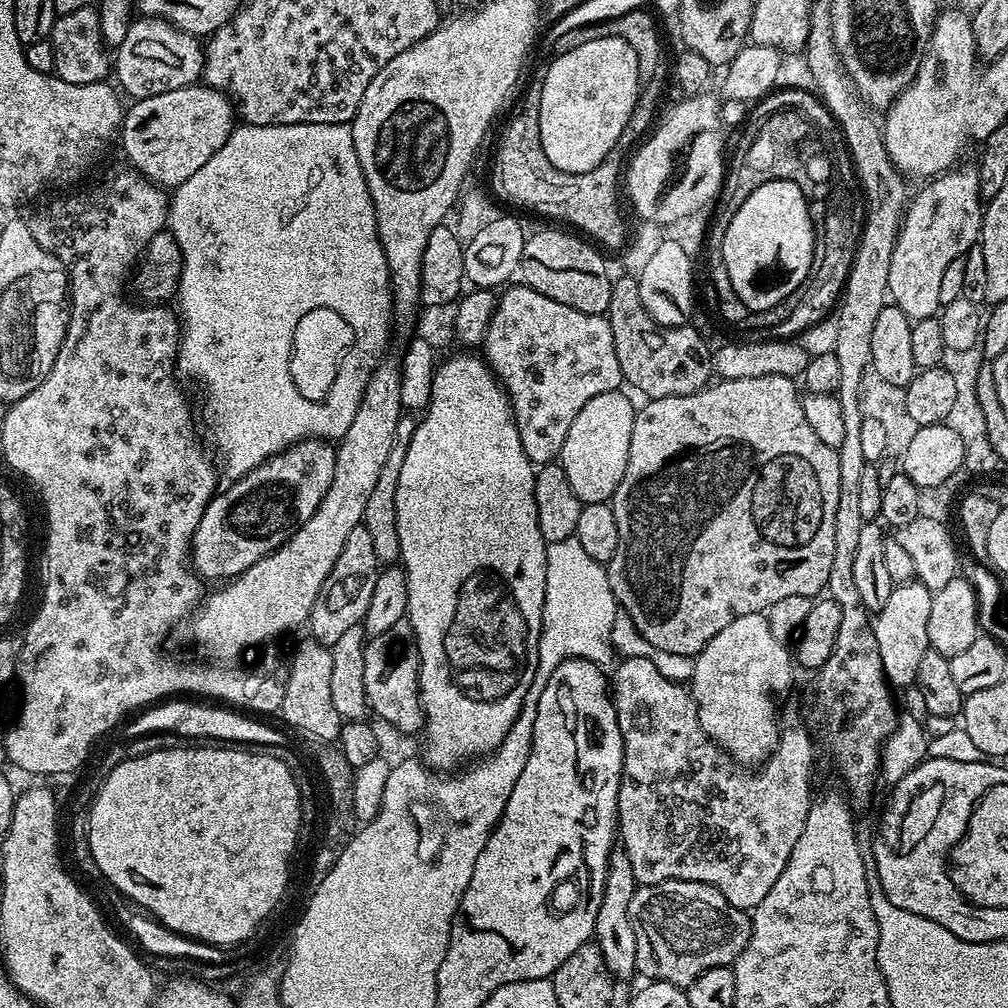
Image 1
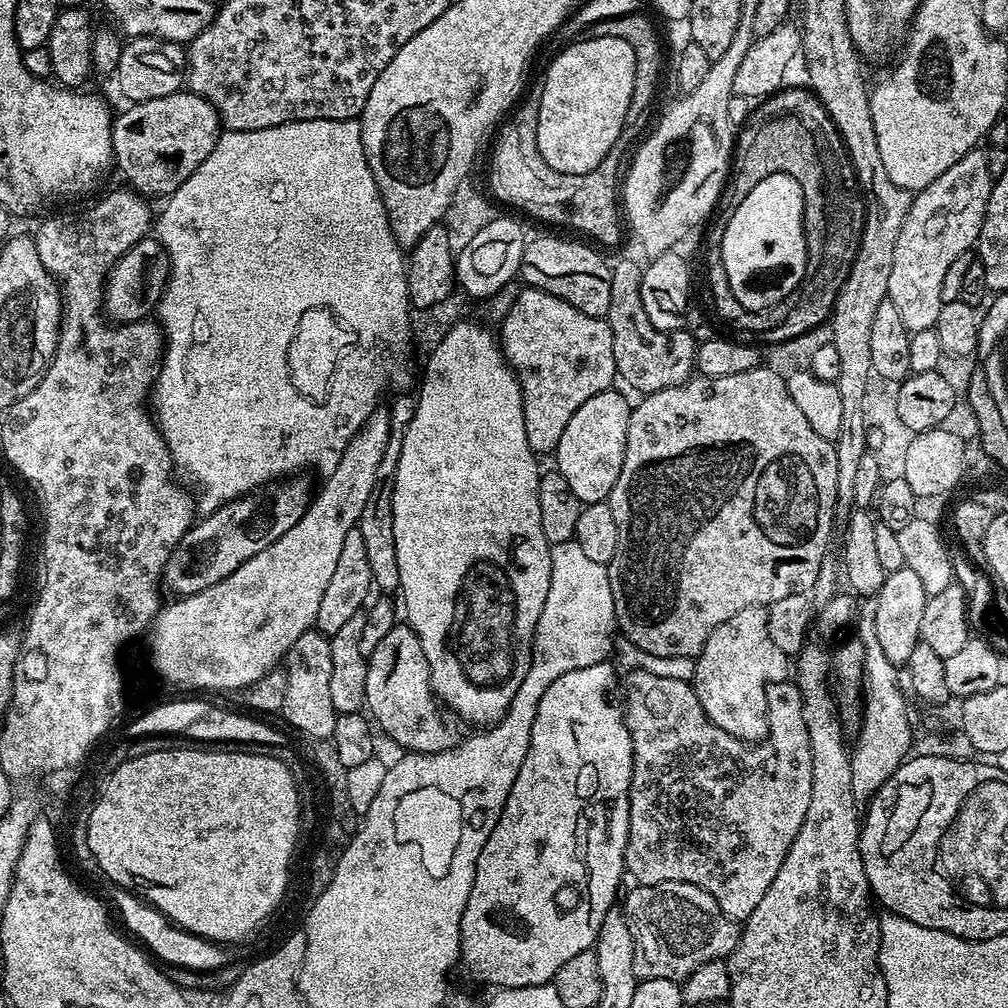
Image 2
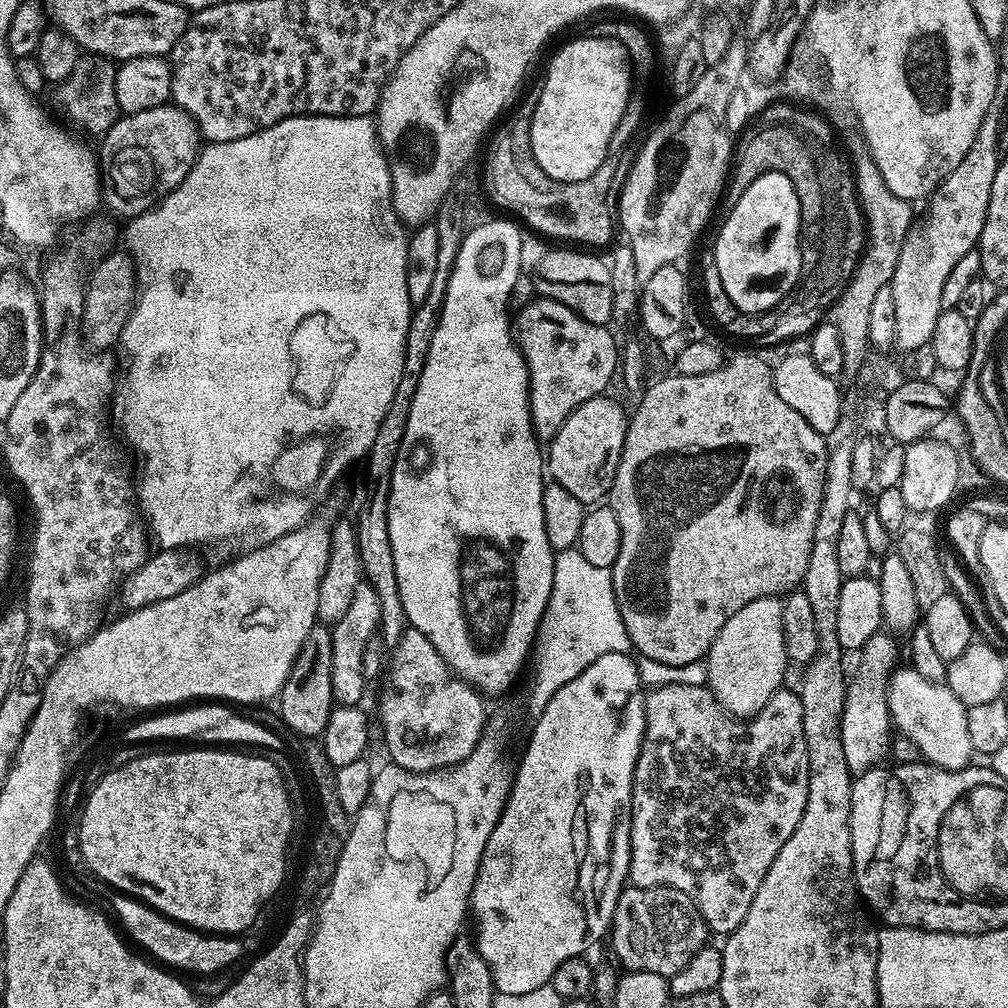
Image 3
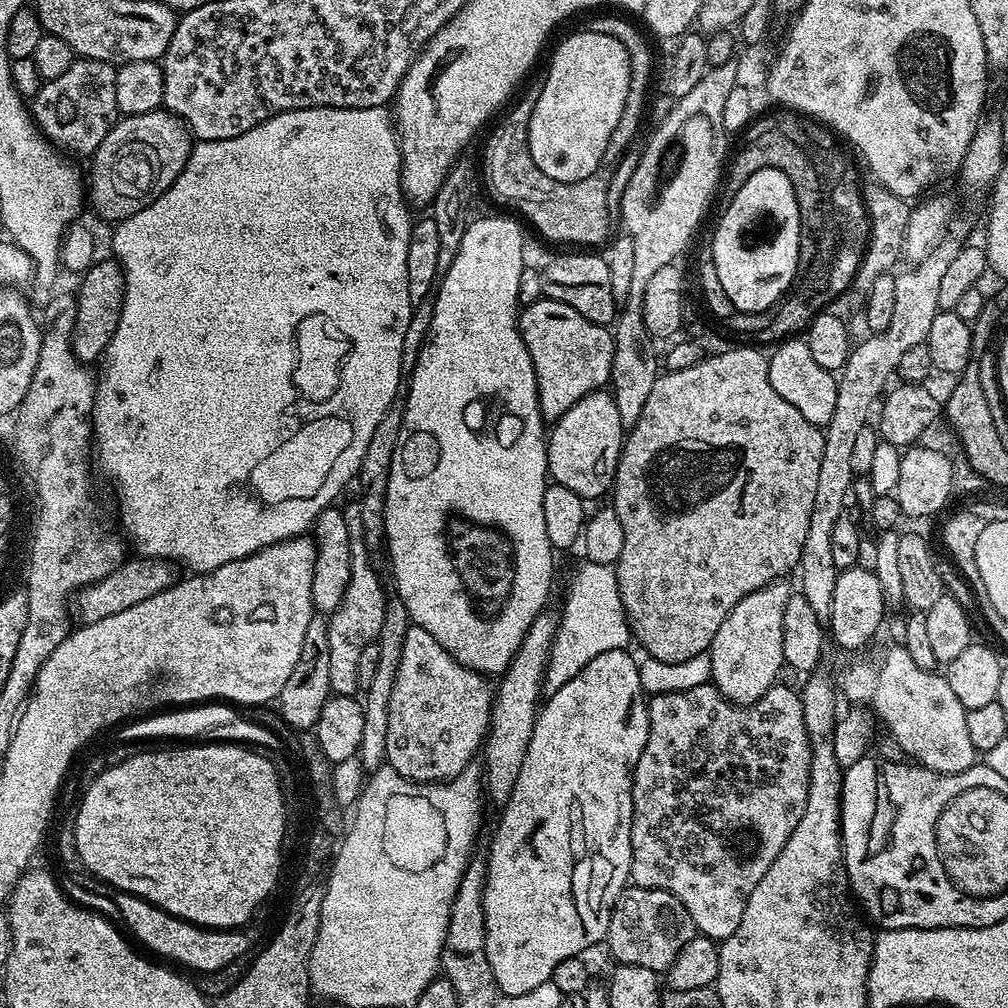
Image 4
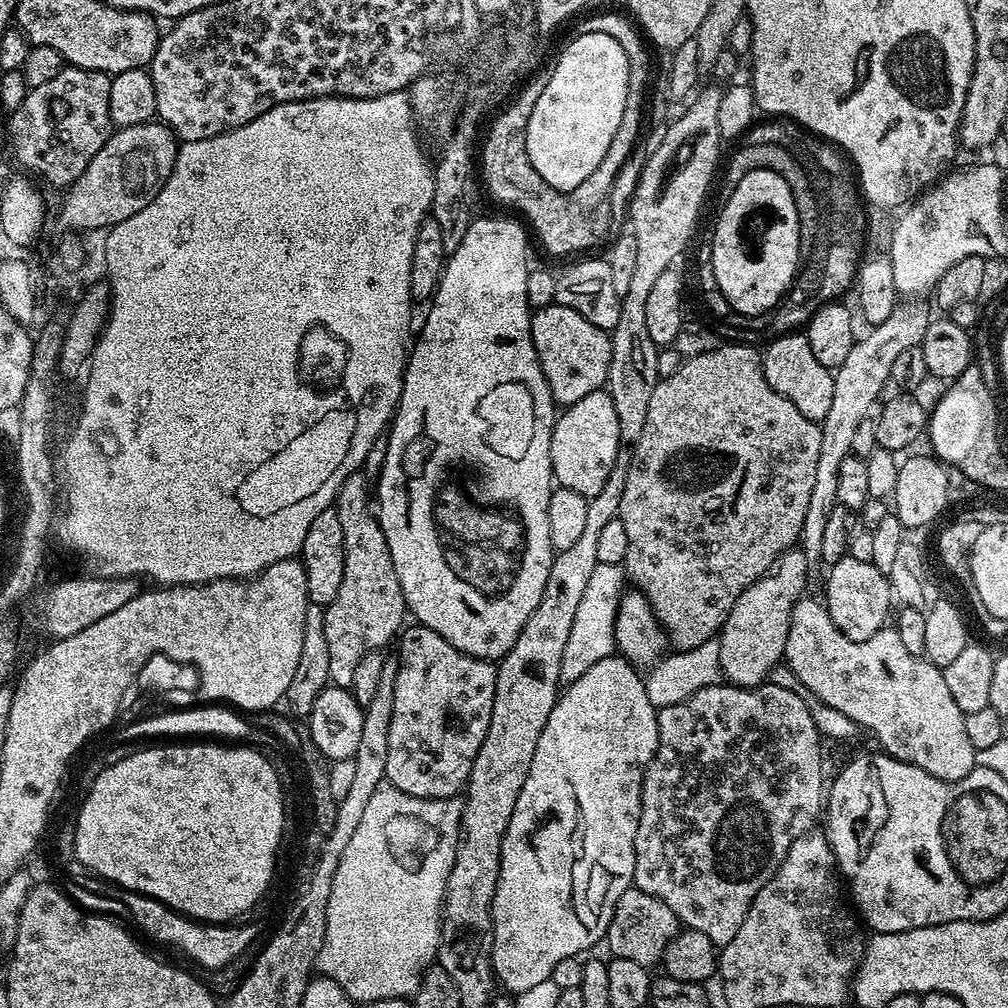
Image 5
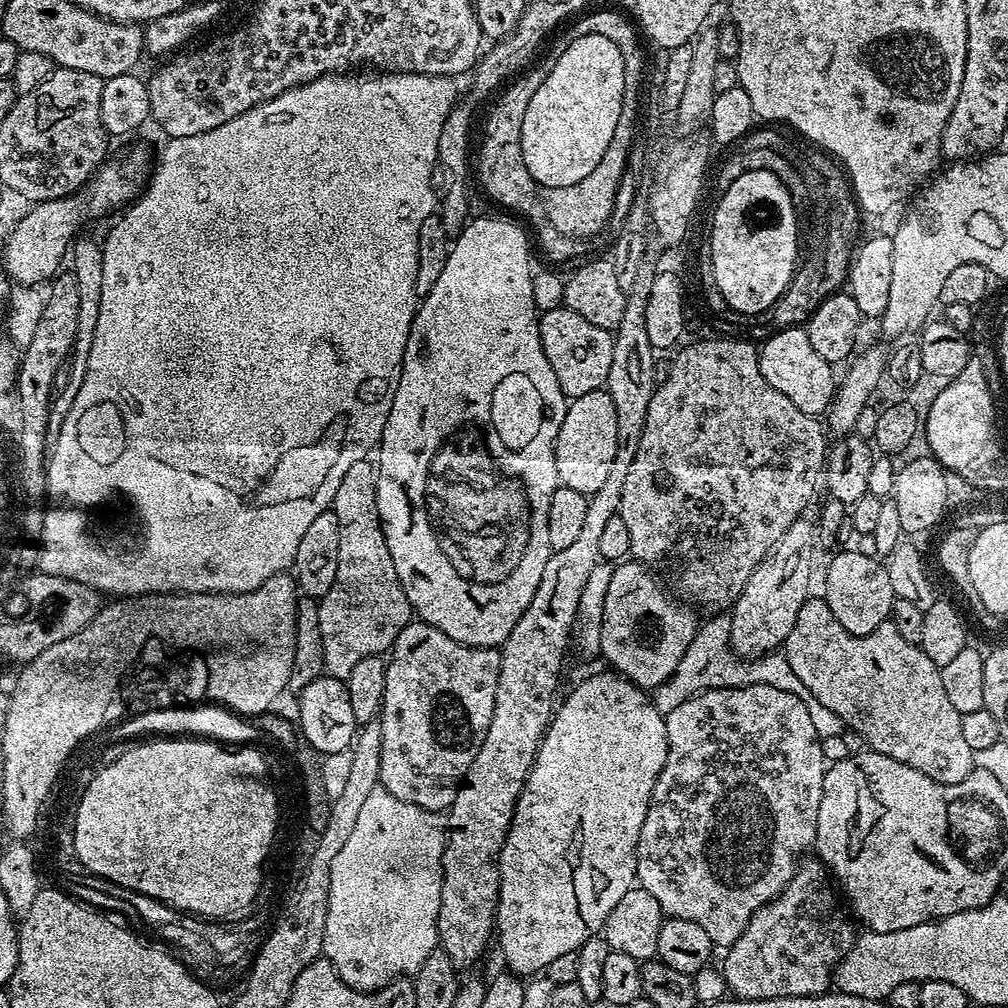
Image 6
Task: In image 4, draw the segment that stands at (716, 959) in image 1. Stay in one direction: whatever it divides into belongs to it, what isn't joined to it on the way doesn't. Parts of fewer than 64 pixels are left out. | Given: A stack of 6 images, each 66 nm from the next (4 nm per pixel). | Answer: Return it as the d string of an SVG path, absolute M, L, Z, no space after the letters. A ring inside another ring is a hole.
M628 886L616 900L608 923L606 945L612 951L613 961L646 966L646 970L664 974L696 935L695 922L674 894L657 888Z

